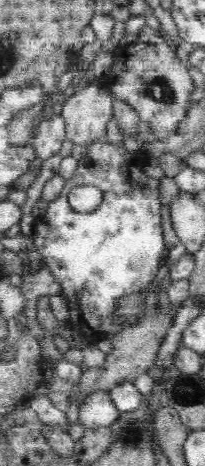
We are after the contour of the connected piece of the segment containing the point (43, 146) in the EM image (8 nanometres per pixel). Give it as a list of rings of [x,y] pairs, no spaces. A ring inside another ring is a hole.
[[[53,114],[37,125],[35,137],[30,141],[30,145],[38,158],[48,160],[59,153],[66,139],[63,117]]]

